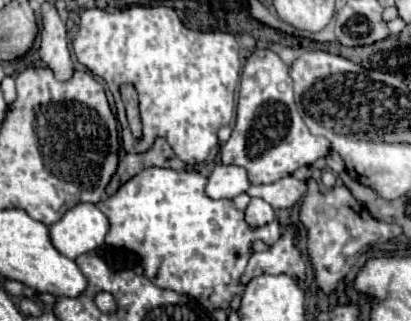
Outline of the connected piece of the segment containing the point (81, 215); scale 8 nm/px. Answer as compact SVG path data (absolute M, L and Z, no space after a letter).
M78 203L60 221L56 221L54 225L50 225L50 239L52 239L52 245L62 255L66 255L68 259L76 259L82 253L98 249L104 243L106 231L108 231L108 219L106 219L106 215L94 203Z

